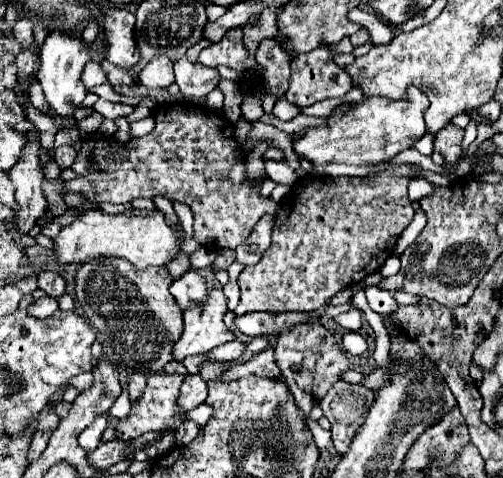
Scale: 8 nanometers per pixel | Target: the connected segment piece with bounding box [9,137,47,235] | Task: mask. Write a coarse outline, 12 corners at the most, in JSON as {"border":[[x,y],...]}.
{"border":[[29,139],[9,171],[19,203],[17,231],[27,233],[43,215],[39,141]]}

